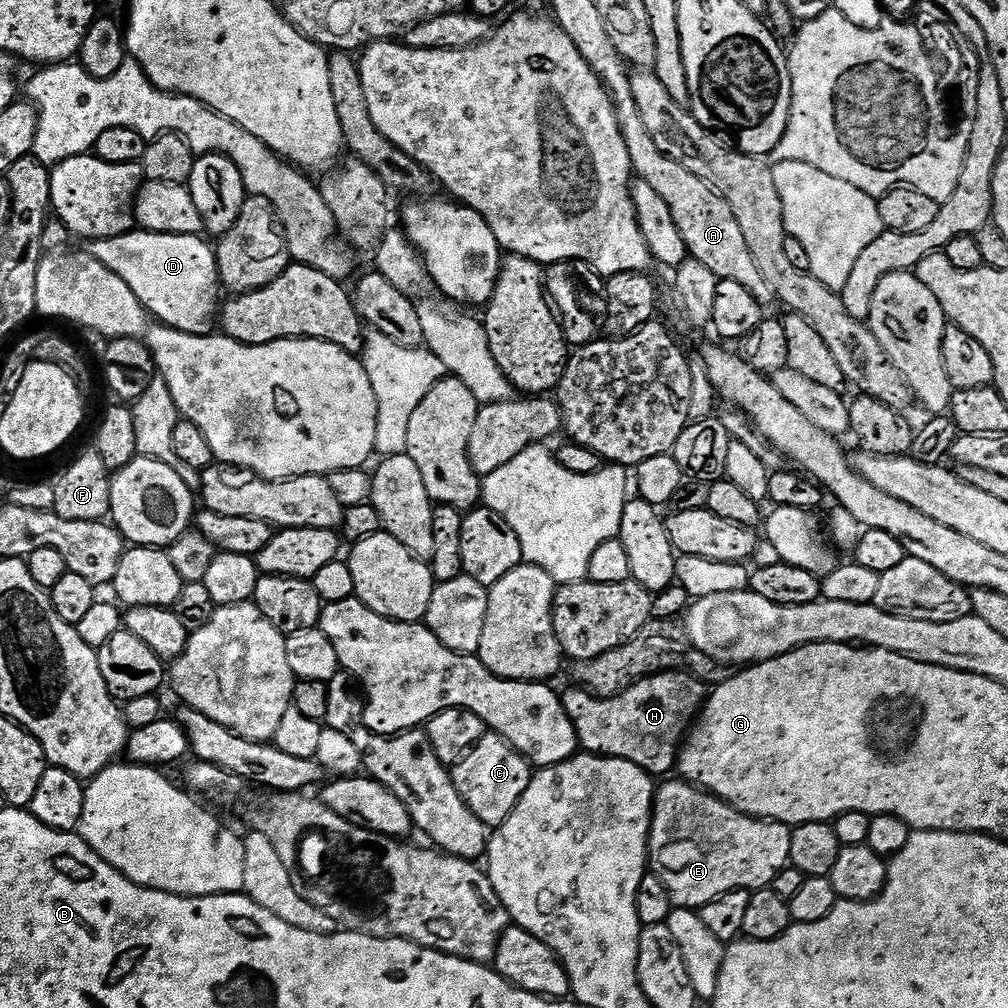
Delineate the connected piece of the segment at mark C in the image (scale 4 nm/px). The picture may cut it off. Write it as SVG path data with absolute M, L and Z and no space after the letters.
M485 731L484 737L450 771L458 794L462 794L462 802L466 802L466 806L470 806L470 810L474 810L490 830L499 828L506 818L510 818L534 775L533 765L528 763L528 759L514 750L508 740L490 731Z

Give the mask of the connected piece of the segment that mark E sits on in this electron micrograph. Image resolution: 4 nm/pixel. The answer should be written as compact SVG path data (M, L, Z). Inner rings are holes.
M683 778L672 779L665 779L656 789L648 863L670 890L675 907L699 910L722 898L722 894L753 893L771 886L781 870L789 867L789 825L755 820Z

